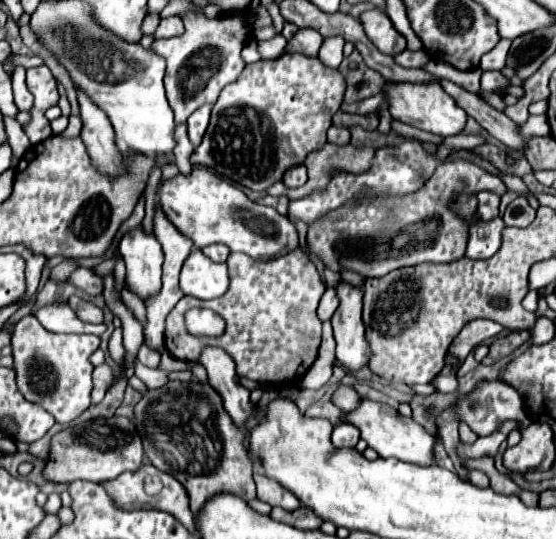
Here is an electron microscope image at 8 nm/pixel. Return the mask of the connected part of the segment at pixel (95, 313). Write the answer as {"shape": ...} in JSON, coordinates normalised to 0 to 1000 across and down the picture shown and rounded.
{"shape":[[[126,549],[122,557],[126,571],[133,571],[137,586],[147,594],[147,597],[158,597],[158,601],[183,601],[183,590],[187,590],[187,579],[169,568],[165,560],[144,553],[144,549]]]}

